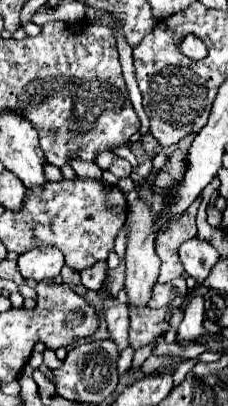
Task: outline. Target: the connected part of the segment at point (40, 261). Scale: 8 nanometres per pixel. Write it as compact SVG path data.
M35 247L19 255L17 265L27 279L55 279L63 269L63 253L57 247Z

